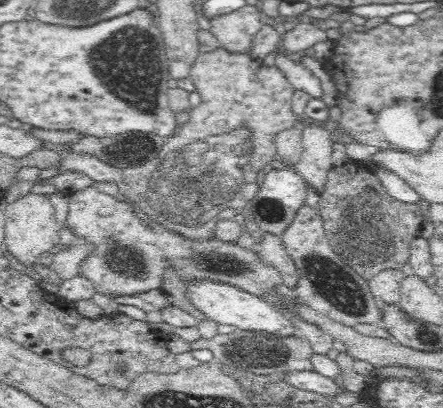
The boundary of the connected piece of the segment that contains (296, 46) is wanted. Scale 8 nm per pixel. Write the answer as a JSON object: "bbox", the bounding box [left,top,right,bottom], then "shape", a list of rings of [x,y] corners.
{"bbox":[260,21,328,66],"shape":[[[300,21],[295,24],[292,30],[286,31],[280,37],[280,45],[277,50],[260,60],[266,66],[273,66],[276,53],[296,53],[311,47],[313,44],[328,40],[324,30],[309,21]]]}

